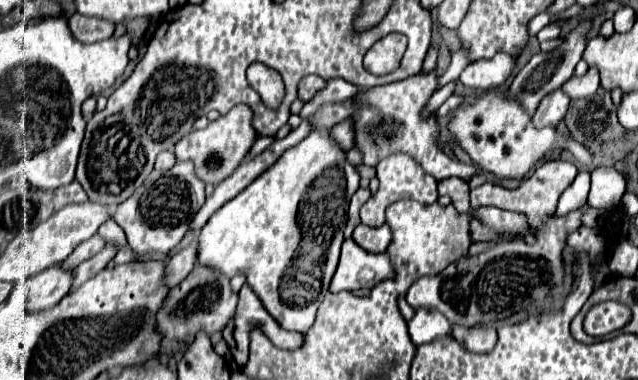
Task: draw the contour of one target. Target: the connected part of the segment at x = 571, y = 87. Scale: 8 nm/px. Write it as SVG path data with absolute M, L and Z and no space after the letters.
M590 68L586 72L586 76L582 78L570 78L562 90L572 98L572 100L578 100L578 98L590 98L600 86L600 76L598 76L598 70L596 68Z

